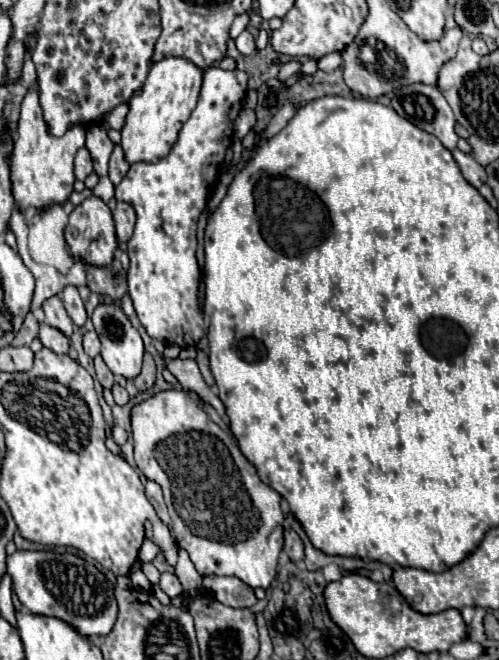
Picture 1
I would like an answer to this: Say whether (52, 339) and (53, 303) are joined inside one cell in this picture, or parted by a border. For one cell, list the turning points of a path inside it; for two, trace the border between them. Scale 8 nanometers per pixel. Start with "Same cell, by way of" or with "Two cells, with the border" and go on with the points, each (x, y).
Two cells, with the border (42, 322), (56, 330), (60, 330), (69, 339)

